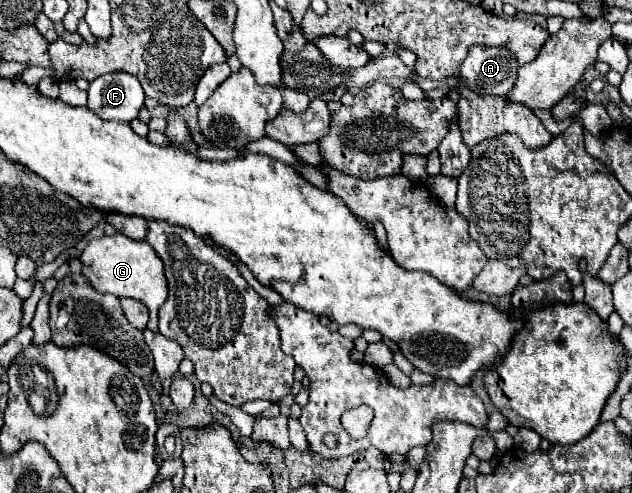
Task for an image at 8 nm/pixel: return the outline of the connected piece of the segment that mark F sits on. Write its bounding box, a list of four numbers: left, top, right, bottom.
[87,73,145,121]

